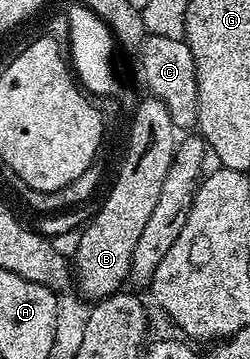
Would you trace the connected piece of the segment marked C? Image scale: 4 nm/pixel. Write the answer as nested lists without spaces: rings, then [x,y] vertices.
[[[147,35],[137,48],[137,55],[139,55],[139,77],[147,88],[146,92],[161,103],[165,103],[169,119],[173,119],[176,130],[190,130],[197,122],[199,100],[193,51],[189,51],[186,40],[165,38],[163,35]]]

